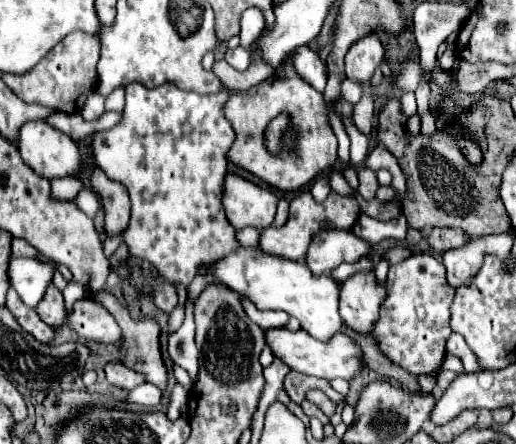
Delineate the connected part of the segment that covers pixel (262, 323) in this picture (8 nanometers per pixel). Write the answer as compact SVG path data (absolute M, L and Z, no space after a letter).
M240 297L240 303L242 303L246 315L250 317L250 321L254 321L264 331L282 327L288 321L288 315L282 313L282 311L258 311L258 307L250 299L246 299L246 297Z

